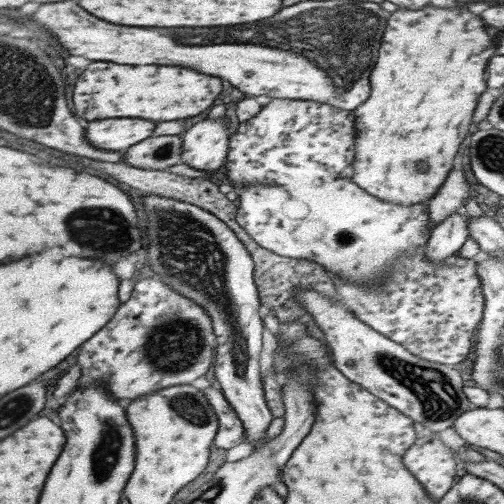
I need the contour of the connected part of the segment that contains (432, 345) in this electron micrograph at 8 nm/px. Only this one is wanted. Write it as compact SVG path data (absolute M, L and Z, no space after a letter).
M425 246L417 248L411 256L401 256L391 268L391 276L383 288L363 290L361 286L337 278L333 278L333 284L341 286L341 300L345 306L375 332L401 344L423 360L457 366L467 358L485 310L483 288L475 270L479 256L467 260L455 254L441 266L435 266L423 258L423 252Z

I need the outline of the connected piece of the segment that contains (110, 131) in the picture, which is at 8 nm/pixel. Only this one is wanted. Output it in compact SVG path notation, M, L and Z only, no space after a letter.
M111 118L111 120L97 120L89 122L85 128L85 138L91 146L99 150L127 150L129 146L151 138L153 128L157 124L141 118Z

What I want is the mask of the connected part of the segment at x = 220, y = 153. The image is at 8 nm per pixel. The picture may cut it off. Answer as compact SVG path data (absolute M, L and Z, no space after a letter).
M203 120L181 134L181 164L199 172L217 172L223 168L229 150L227 120Z

